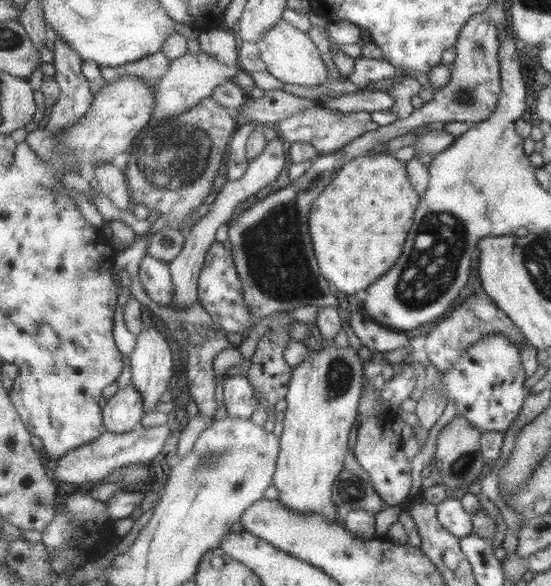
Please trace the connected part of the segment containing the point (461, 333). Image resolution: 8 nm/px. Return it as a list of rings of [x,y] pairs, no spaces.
[[[484,293],[471,294],[461,305],[459,305],[448,318],[441,319],[436,323],[428,326],[425,331],[424,350],[435,371],[444,372],[455,365],[457,360],[461,359],[463,352],[467,351],[471,345],[475,345],[475,341],[479,341],[480,337],[487,335],[487,333],[494,333],[507,336],[507,339],[519,349],[526,341],[521,332],[515,328],[511,320],[495,306],[495,303]]]

